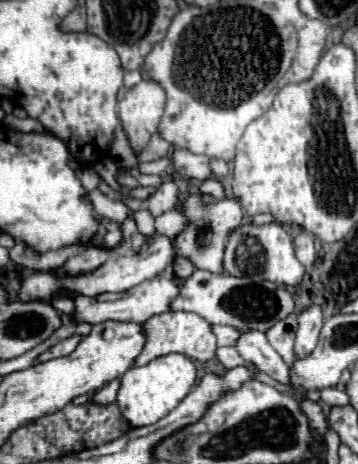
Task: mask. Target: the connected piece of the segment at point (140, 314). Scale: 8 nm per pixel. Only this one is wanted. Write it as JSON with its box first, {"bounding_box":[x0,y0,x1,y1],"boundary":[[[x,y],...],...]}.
{"bounding_box":[62,277,180,325],"boundary":[[[156,277],[150,281],[144,281],[136,287],[132,287],[130,291],[124,293],[104,293],[98,297],[82,297],[82,295],[70,295],[70,293],[62,293],[68,297],[74,297],[76,303],[76,321],[88,321],[90,325],[102,323],[102,321],[134,321],[134,323],[146,323],[150,317],[160,315],[160,313],[168,313],[172,311],[172,303],[176,299],[176,295],[180,295],[180,285],[172,279],[172,277]]]}

